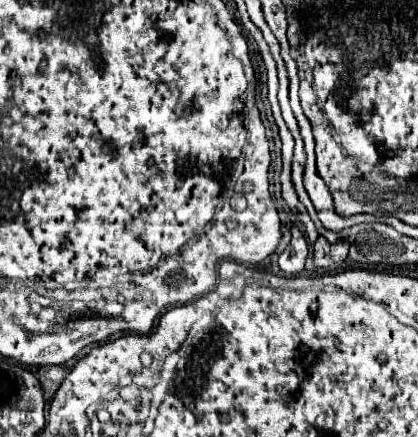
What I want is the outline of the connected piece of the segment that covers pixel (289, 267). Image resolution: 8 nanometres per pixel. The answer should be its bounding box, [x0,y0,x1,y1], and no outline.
[279,228,307,276]

